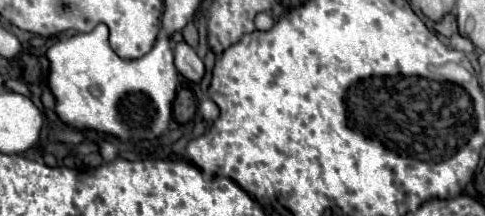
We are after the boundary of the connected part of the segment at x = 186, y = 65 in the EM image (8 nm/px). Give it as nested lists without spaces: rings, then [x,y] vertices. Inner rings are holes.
[[[184,41],[174,47],[174,63],[176,63],[176,69],[178,69],[190,83],[200,83],[200,81],[204,79],[204,73],[206,73],[204,63],[202,63],[200,57],[196,55],[196,51],[194,51],[190,45],[186,45]]]

